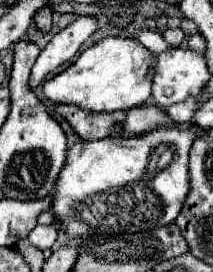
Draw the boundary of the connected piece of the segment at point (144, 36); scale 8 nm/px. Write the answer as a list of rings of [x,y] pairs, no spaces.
[[[141,31],[141,33],[135,33],[135,35],[129,35],[131,39],[143,43],[149,51],[153,53],[161,53],[161,51],[167,51],[167,49],[173,49],[173,45],[169,45],[163,35],[159,31]]]

